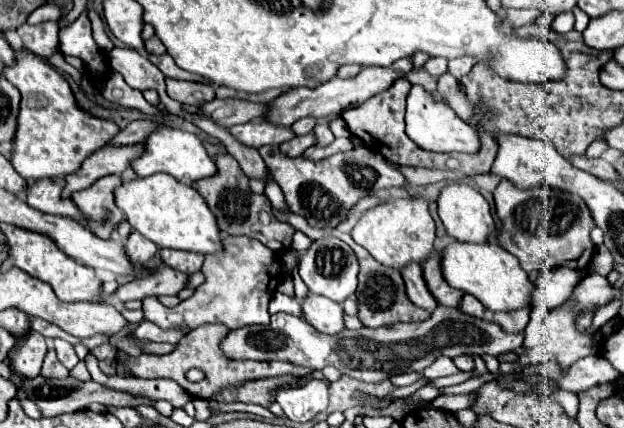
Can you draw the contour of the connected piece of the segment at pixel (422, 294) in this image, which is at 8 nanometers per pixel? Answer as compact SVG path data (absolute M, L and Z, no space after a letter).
M416 262L406 264L404 270L400 270L400 272L402 272L404 284L406 284L406 294L408 294L408 298L410 298L416 306L420 306L420 308L432 312L432 310L438 306L438 302L432 298L432 294L428 292L428 288L426 288L426 284L424 284L424 276L422 276L420 264L416 264Z

